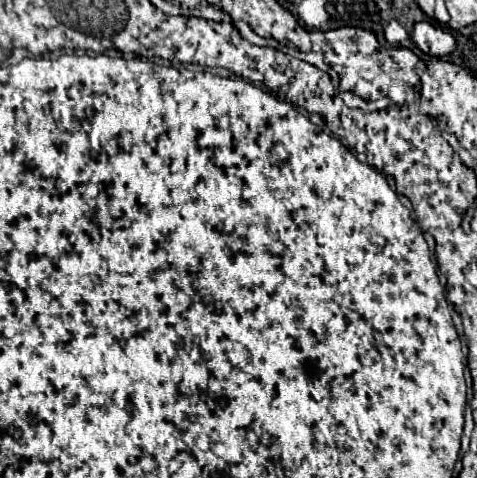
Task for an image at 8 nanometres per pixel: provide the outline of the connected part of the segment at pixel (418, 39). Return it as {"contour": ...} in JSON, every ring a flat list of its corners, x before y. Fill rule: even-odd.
{"contour":[[428,22,414,24,412,42,428,56,446,56,456,46,456,40,452,38,452,34,448,34,440,28,434,28]]}

